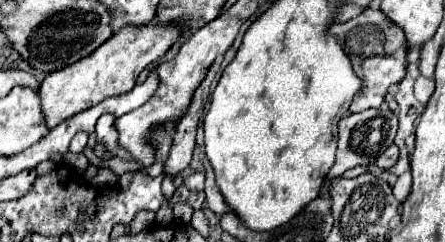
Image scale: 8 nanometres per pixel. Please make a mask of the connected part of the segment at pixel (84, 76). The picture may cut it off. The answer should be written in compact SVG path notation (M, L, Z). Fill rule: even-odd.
M151 21L145 27L123 27L119 33L115 33L111 39L107 39L99 49L95 49L89 57L79 59L77 63L49 73L41 87L41 109L45 115L45 123L49 129L57 127L61 121L101 103L107 97L117 97L123 93L129 93L135 87L135 81L139 73L161 59L165 51L175 43L181 35L181 29L177 25L161 27L157 21Z

